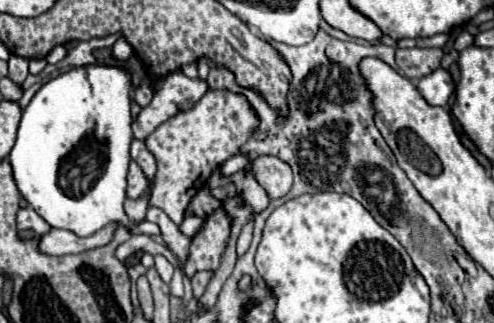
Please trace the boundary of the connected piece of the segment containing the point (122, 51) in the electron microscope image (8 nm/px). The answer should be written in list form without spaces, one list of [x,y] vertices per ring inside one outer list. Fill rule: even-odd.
[[[120,37],[120,39],[114,43],[114,47],[112,47],[112,57],[118,59],[118,61],[126,61],[130,55],[132,55],[132,47]]]

